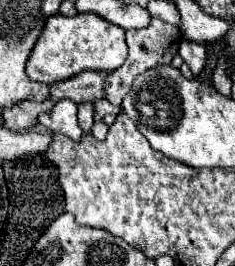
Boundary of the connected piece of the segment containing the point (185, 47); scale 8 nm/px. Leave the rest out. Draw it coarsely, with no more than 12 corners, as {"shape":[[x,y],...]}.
{"shape":[[181,40],[179,56],[201,74],[207,64],[207,50],[193,40]]}

